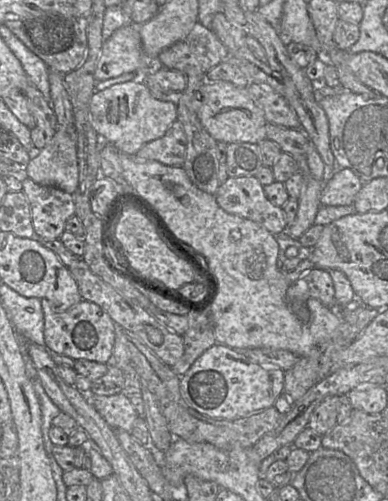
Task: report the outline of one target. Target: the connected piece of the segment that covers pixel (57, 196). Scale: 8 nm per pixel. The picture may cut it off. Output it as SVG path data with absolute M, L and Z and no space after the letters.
M30 178L22 180L21 191L29 202L36 237L48 241L59 239L66 221L75 214L72 194L37 184Z

